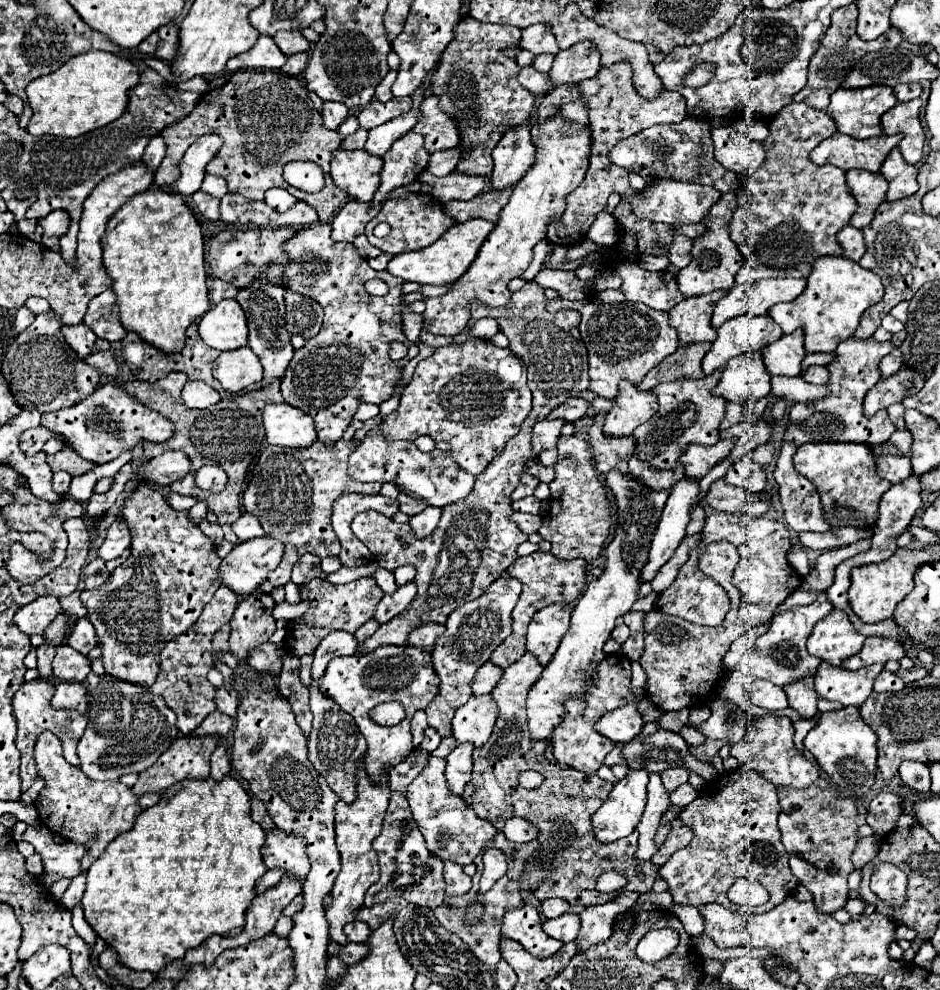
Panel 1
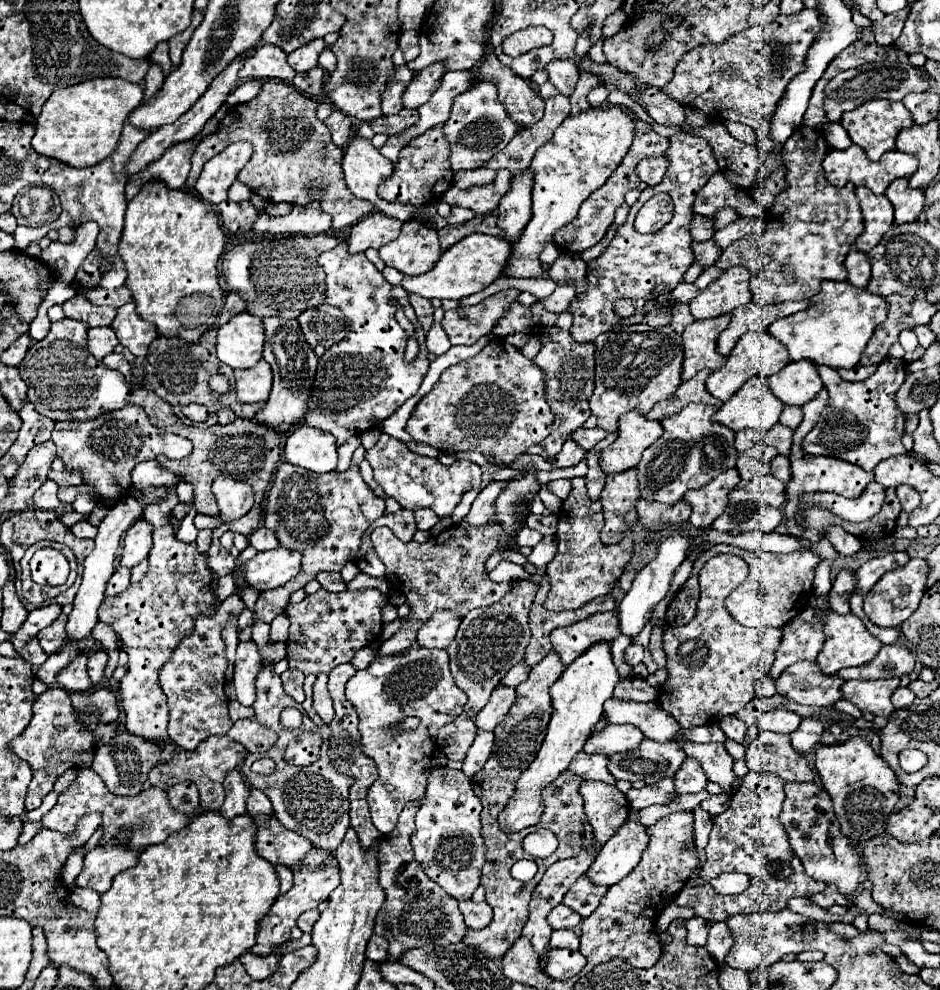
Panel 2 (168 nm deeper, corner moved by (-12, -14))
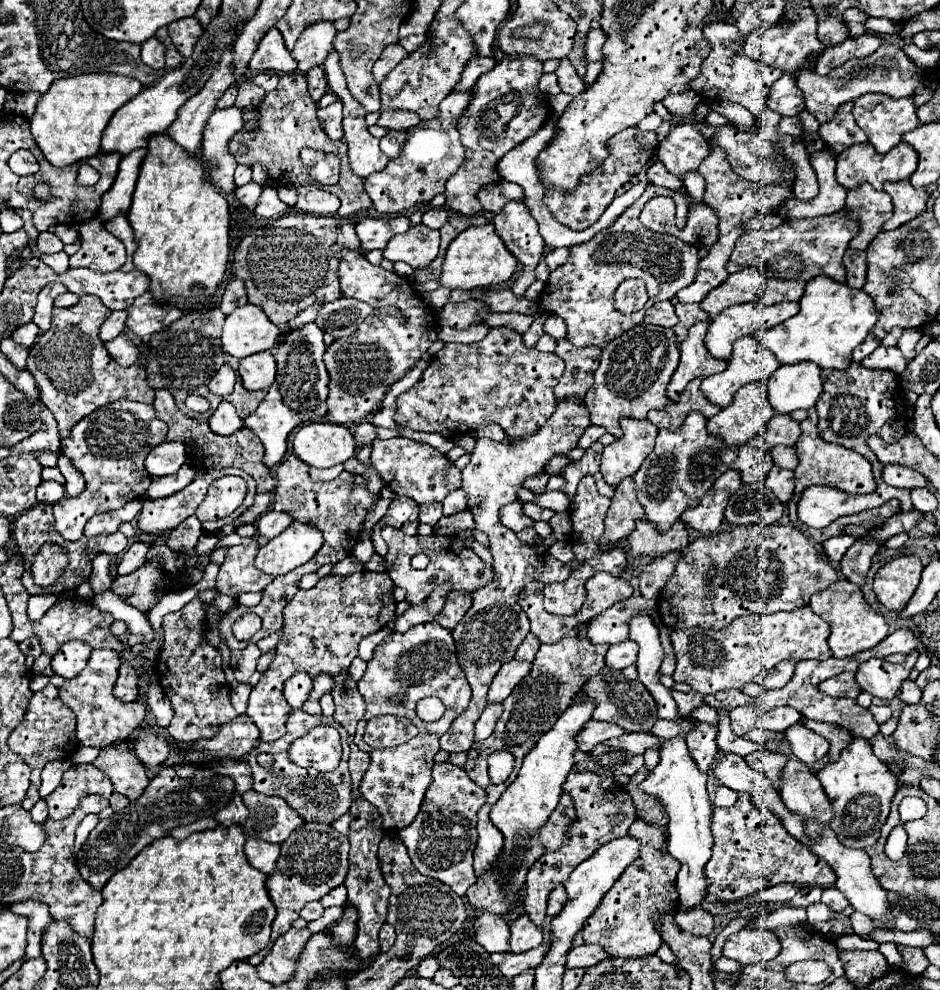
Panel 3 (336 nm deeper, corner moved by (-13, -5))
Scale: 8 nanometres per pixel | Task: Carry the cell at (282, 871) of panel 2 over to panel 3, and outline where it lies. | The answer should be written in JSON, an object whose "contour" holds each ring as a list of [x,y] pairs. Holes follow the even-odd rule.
{"contour":[[[247,835],[245,855],[253,867],[257,867],[263,873],[269,873],[275,869],[279,857],[279,845],[263,843],[263,839],[251,839],[251,835]]]}

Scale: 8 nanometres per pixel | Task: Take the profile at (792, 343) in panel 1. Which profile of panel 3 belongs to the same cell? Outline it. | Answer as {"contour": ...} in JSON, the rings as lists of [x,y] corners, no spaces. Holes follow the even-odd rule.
{"contour":[[[815,363],[781,365],[767,383],[767,397],[777,413],[787,415],[795,409],[815,407],[821,385],[821,369]]]}

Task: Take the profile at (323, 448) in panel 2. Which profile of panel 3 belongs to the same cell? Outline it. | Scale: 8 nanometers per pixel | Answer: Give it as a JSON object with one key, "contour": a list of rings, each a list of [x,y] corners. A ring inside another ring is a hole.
{"contour":[[[307,423],[301,425],[293,439],[295,455],[313,467],[335,467],[353,457],[355,441],[345,425]]]}

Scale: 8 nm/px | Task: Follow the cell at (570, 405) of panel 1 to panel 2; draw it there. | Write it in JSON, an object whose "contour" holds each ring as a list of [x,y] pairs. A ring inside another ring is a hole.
{"contour":[[[594,426],[594,428],[578,428],[578,432],[574,432],[574,436],[570,436],[576,444],[580,444],[584,450],[590,450],[594,444],[598,444],[602,438],[606,436],[606,430]]]}

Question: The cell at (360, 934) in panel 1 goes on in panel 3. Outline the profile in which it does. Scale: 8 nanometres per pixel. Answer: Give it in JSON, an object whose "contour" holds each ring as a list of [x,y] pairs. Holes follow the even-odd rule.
{"contour":[[[385,923],[381,927],[381,931],[379,931],[379,947],[385,953],[385,951],[389,951],[393,947],[393,943],[395,943],[395,929],[389,923]]]}

